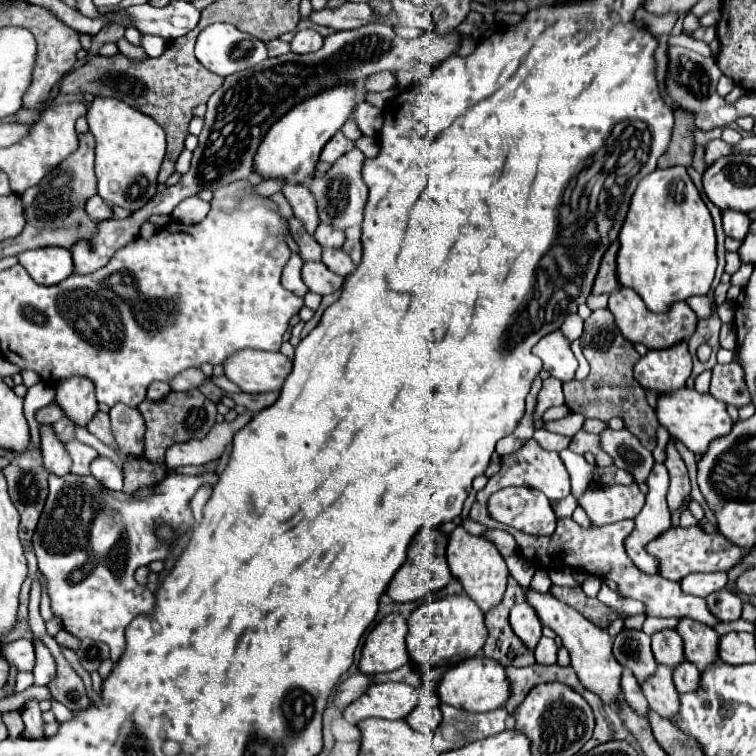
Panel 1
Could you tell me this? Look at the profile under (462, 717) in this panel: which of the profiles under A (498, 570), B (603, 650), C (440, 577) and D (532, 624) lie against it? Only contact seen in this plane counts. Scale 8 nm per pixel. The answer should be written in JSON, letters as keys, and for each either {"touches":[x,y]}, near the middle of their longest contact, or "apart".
{"A":"apart","B":"apart","C":"apart","D":"apart"}

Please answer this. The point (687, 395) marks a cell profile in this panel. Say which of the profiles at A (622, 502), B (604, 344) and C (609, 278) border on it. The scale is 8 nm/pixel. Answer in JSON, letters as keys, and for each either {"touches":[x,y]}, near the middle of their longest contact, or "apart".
{"A":"apart","B":{"touches":[657,417]},"C":"apart"}

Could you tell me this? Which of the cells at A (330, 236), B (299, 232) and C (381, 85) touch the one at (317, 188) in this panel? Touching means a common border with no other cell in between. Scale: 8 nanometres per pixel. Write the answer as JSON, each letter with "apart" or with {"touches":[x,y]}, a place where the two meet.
{"A":{"touches":[331,225]},"B":"apart","C":"apart"}

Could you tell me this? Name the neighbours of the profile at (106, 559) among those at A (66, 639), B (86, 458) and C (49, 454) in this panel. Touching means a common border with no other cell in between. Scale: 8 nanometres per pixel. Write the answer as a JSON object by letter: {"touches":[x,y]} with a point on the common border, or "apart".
{"A":{"touches":[71,633]},"B":{"touches":[79,475]},"C":{"touches":[59,475]}}

